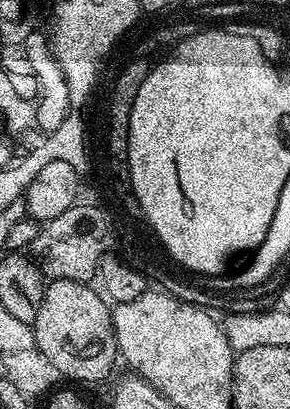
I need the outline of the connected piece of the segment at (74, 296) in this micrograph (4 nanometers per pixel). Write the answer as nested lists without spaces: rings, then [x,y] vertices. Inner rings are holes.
[[[68,279],[50,280],[33,324],[35,347],[40,354],[59,375],[68,375],[79,383],[99,383],[109,378],[115,359],[117,363],[115,330],[111,328],[112,308],[108,300],[93,288]]]

